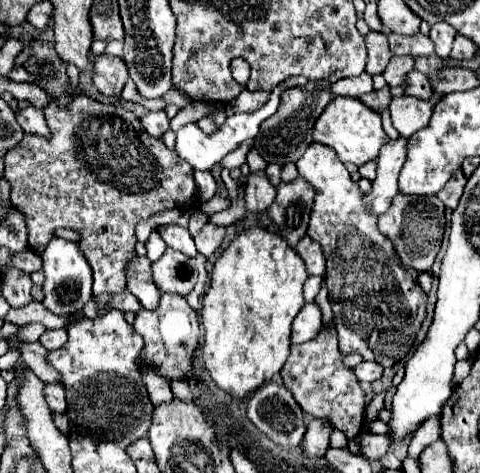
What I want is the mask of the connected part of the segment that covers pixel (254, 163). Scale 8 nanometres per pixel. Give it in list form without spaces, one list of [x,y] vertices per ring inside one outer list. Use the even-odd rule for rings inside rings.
[[[254,147],[250,150],[247,156],[247,163],[249,165],[250,172],[265,170],[268,165]]]

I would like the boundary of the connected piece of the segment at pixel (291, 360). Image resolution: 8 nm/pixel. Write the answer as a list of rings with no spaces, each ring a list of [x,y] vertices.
[[[330,324],[322,326],[322,332],[306,344],[292,346],[290,356],[280,372],[286,388],[292,390],[296,402],[302,410],[314,418],[326,420],[330,426],[342,430],[346,438],[356,438],[362,432],[364,414],[366,414],[366,394],[360,388],[354,368],[344,366],[344,354],[338,348],[336,328]]]

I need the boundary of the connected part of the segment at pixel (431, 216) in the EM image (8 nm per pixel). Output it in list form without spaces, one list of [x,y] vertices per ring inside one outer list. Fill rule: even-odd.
[[[396,194],[388,212],[378,218],[378,230],[390,238],[396,254],[404,266],[412,266],[416,272],[428,272],[442,246],[444,236],[444,204],[438,196],[404,196]]]

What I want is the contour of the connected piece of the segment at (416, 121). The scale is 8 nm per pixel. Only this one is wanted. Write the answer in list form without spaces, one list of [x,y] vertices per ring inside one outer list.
[[[434,92],[432,100],[418,100],[410,96],[396,96],[390,102],[390,114],[392,114],[392,124],[398,130],[402,138],[410,138],[414,132],[426,128],[430,124],[430,116],[434,106],[440,102],[442,94]]]

